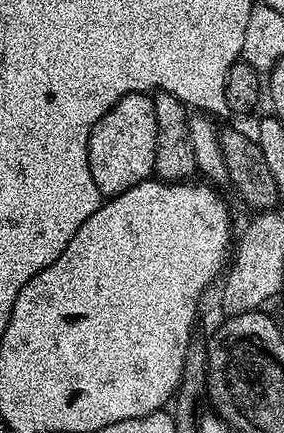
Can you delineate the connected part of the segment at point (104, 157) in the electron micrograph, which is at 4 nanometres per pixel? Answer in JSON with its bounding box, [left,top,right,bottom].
[88,93,156,199]

